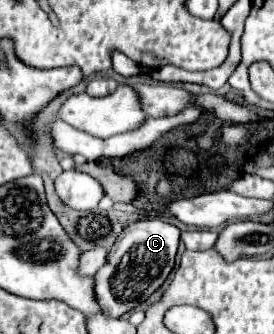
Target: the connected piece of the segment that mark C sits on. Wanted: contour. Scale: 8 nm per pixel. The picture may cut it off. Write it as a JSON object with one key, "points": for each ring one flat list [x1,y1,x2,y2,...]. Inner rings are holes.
{"points":[[140,220,122,230,122,234,118,236,118,240,114,242,114,246,110,248,110,252,106,256,106,264,94,276,94,298,96,298,96,302,100,302,104,316,120,318,122,314,130,312,138,304,146,302,146,298,164,284,164,280,168,278,168,274,174,268,178,240,180,240,180,230,166,220]]}

